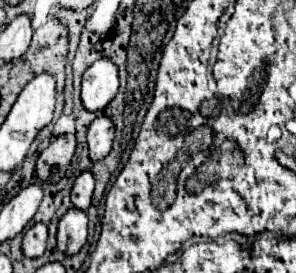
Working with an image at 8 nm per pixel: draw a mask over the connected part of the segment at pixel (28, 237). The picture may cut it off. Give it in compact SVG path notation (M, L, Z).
M34 223L26 233L22 241L22 251L26 257L40 257L46 251L46 239L48 239L48 227L44 223Z

